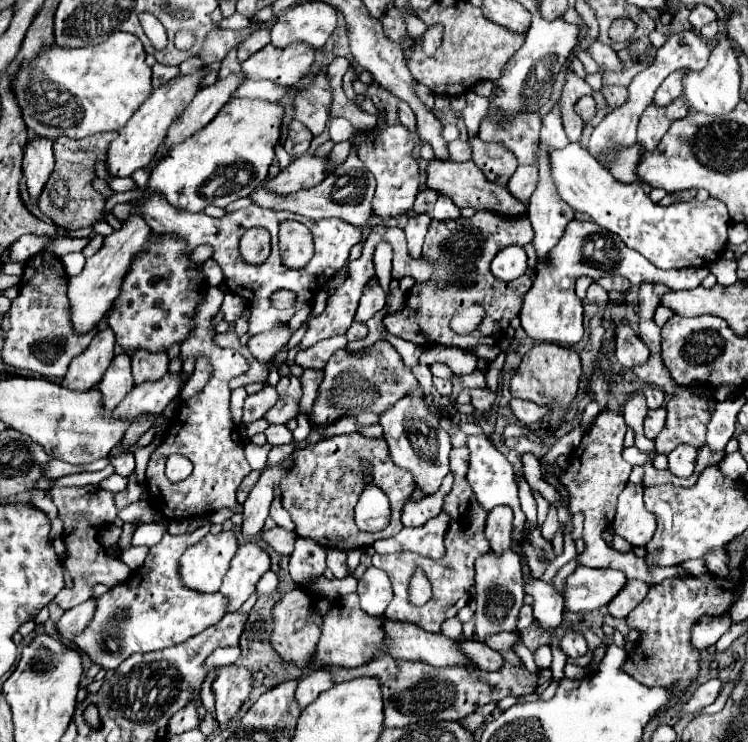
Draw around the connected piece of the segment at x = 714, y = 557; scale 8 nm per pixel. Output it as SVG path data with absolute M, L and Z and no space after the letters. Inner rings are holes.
M715 549L715 553L707 553L707 557L703 557L705 567L709 569L709 573L719 575L719 577L727 577L727 553L725 549Z

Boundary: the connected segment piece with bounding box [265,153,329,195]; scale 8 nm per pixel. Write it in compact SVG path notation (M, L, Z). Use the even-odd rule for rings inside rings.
M301 155L293 159L277 177L267 179L265 187L275 195L289 195L299 189L311 189L327 177L327 157L319 159L315 155Z

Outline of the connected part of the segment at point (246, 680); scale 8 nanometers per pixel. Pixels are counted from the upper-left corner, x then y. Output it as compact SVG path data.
M217 667L215 671L217 677L211 685L211 691L215 695L217 721L225 725L249 699L253 689L253 679L245 667Z

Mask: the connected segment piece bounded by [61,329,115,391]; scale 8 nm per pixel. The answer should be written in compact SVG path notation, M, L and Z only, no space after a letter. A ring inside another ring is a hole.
M111 329L99 331L89 347L71 361L65 377L61 379L63 387L73 391L85 391L97 387L103 373L107 371L115 349L115 337Z

